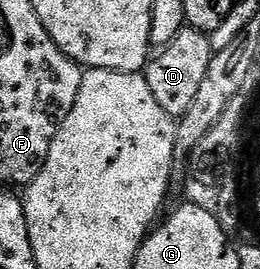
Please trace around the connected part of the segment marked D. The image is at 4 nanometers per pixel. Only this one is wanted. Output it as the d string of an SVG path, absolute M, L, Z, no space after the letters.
M184 28L172 39L172 43L161 46L146 63L144 76L148 83L148 91L160 103L163 111L168 111L172 118L179 118L188 111L203 80L208 76L208 63L212 63L215 51L210 45L209 36L199 29Z

